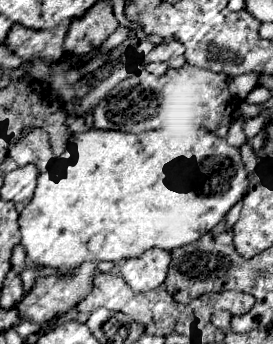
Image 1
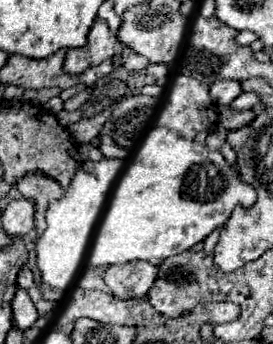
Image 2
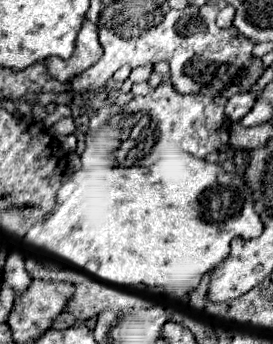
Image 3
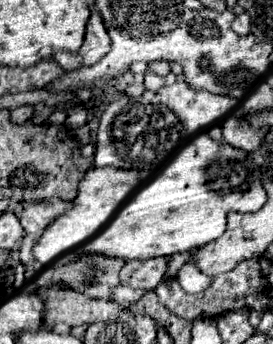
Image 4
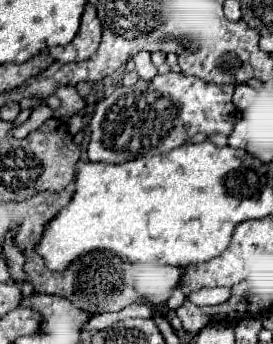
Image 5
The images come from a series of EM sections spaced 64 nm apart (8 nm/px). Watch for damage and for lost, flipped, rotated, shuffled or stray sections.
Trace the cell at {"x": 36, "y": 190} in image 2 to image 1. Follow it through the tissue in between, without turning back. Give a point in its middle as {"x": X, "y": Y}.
{"x": 33, "y": 149}

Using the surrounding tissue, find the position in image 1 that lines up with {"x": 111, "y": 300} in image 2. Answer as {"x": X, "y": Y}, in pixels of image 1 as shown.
{"x": 129, "y": 289}

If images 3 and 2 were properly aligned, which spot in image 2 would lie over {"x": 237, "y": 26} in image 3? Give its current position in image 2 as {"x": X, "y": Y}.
{"x": 222, "y": 14}

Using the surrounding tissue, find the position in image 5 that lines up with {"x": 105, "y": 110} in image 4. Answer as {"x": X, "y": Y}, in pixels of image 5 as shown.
{"x": 98, "y": 103}

